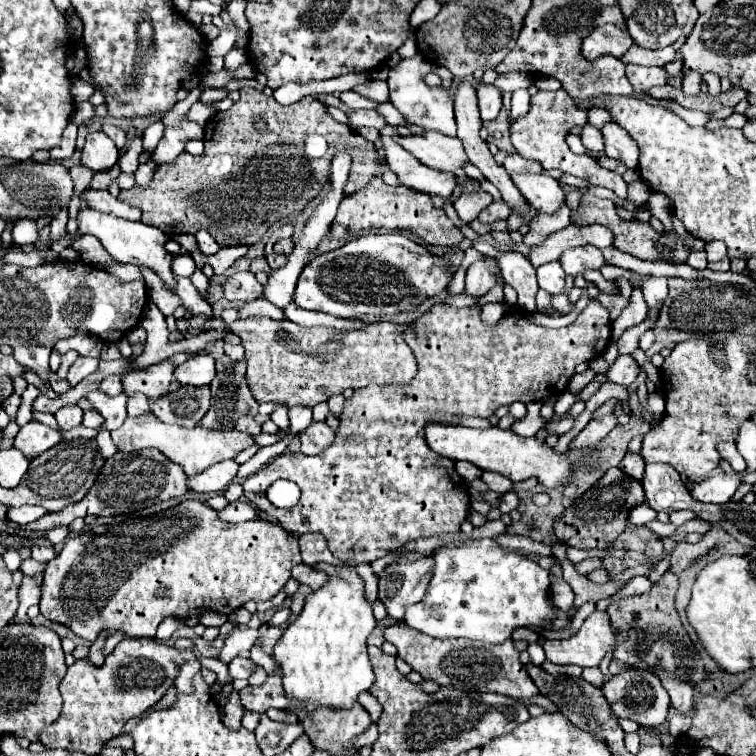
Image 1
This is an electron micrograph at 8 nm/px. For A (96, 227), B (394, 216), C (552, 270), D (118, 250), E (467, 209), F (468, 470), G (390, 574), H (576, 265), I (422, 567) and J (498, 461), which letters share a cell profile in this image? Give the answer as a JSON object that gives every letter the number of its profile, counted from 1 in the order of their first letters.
{"A":1,"B":2,"C":3,"D":1,"E":4,"F":5,"G":6,"H":7,"I":6,"J":8}

